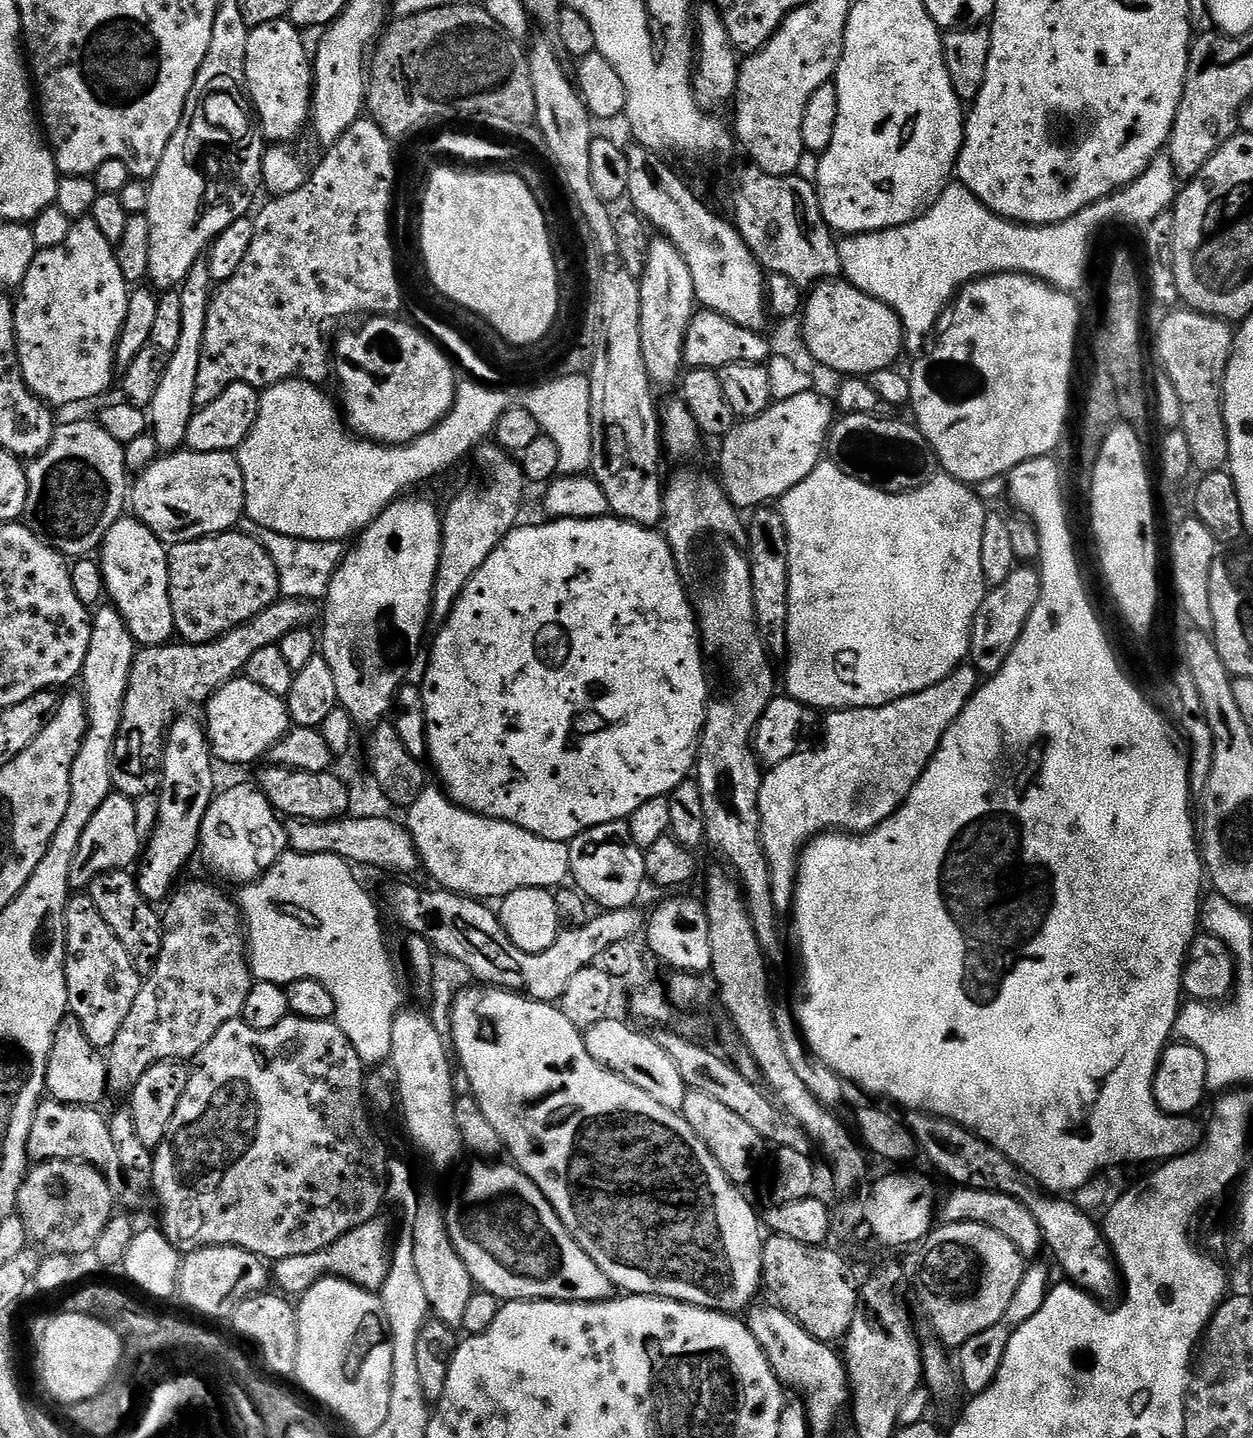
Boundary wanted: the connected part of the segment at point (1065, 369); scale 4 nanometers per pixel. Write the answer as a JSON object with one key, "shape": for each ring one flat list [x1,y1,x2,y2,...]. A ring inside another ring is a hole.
{"shape":[[1021,272,982,276,959,289,950,308,952,321,948,329,932,349,927,349,928,356,919,357,921,360,908,376,914,423,947,475,977,486,983,480,1003,477,1022,462,1055,453,1072,404,1072,367,1076,364,1076,335,1080,332,1076,299]]}

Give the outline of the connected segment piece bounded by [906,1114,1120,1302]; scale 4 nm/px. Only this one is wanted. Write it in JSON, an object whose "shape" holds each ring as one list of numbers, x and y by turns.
{"shape":[[927,1114,907,1117,906,1127,917,1145,924,1144,924,1152,936,1163,936,1168,953,1185,961,1188,989,1188,1018,1199,1033,1214,1043,1235,1045,1249,1050,1250,1065,1276,1076,1287,1088,1292,1101,1302,1110,1302,1120,1292,1120,1272,1109,1258,1110,1250,1099,1225,1067,1197,1045,1194,1036,1182,1025,1176,1004,1155,991,1148,986,1141,978,1139,950,1120,933,1118]]}

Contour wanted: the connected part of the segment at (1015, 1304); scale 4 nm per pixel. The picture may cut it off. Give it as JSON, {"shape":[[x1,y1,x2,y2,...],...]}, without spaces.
{"shape":[[1032,1262,1025,1267,1022,1282,1018,1282,1018,1290,1014,1290,1014,1298,1010,1302,1010,1306,1006,1306,1004,1318,994,1326,990,1326,990,1330,982,1330,982,1334,974,1334,974,1338,970,1338,970,1342,966,1342,958,1350,958,1356,960,1356,958,1384,961,1389,964,1387,968,1391,969,1397,982,1394,990,1387,1002,1366,1006,1346,1012,1335,1016,1333,1016,1328,1030,1322,1030,1318,1034,1318,1034,1314,1038,1314,1038,1310,1042,1310,1042,1302,1050,1291,1050,1283,1048,1284,1047,1266,1036,1263,1040,1262]]}

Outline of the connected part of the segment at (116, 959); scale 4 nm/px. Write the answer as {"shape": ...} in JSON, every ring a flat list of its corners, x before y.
{"shape":[[87,894,69,895,68,905,64,908,64,925,68,1011,80,1023,92,1045,107,1050,114,1038,118,1038,118,1030,122,1030,122,1022,126,1022,126,1014,130,1014,134,998,138,998,142,978,134,970,130,954,126,954,122,942,114,938,114,930,106,926,102,914,98,914,98,906,94,906]]}

